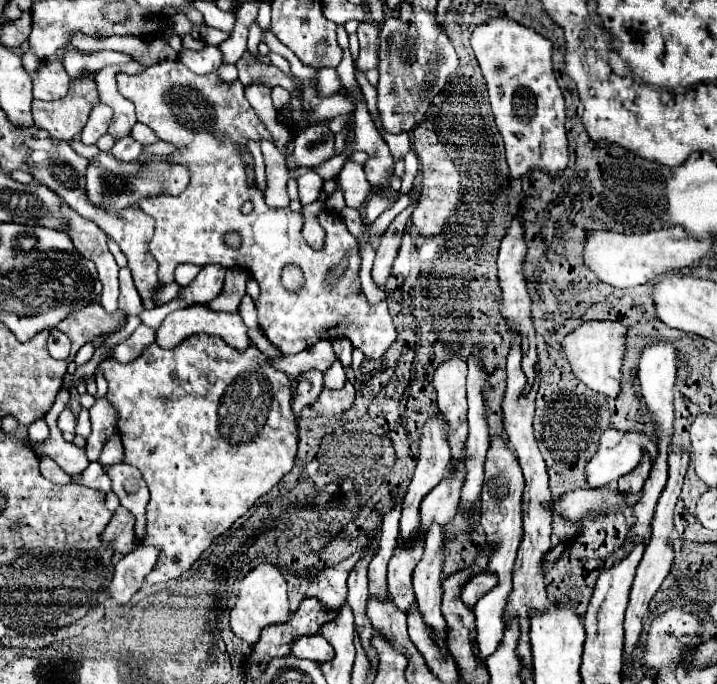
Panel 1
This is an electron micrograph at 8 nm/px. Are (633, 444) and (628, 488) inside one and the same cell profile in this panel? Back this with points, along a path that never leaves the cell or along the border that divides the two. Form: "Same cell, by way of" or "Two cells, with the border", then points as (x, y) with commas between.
Two cells, with the border (618, 480), (620, 480), (620, 477), (630, 473), (630, 471), (633, 471), (640, 464), (645, 454), (648, 454), (652, 461)

